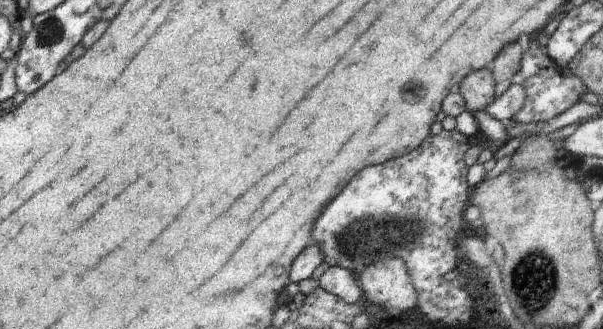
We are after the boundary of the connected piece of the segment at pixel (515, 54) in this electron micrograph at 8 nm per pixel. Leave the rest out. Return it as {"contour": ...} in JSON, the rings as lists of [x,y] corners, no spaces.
{"contour":[[[515,44],[505,46],[495,60],[489,64],[490,73],[494,80],[494,96],[498,97],[511,86],[518,76],[520,60],[522,57],[521,48]]]}

